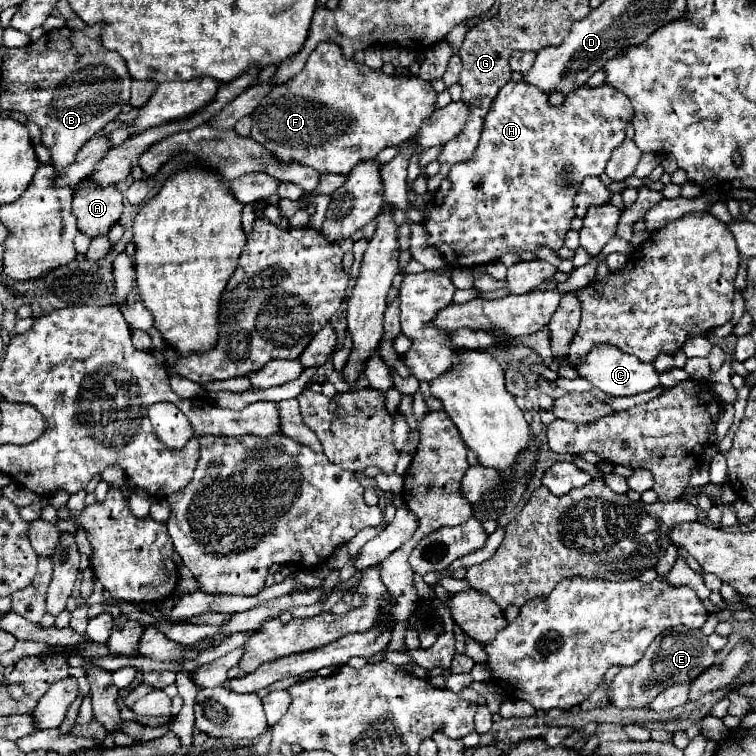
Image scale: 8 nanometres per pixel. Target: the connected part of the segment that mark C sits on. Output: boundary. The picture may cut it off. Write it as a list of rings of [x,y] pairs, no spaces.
[[[613,346],[587,354],[577,366],[577,374],[581,378],[587,378],[595,388],[603,390],[609,396],[635,396],[639,392],[647,392],[659,386],[659,374],[653,364],[645,364],[631,354],[615,350]]]

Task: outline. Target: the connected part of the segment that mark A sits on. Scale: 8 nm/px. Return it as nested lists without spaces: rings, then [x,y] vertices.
[[[87,180],[75,186],[73,214],[77,216],[77,228],[91,240],[105,236],[109,228],[119,222],[121,212],[123,194],[117,186],[97,188]]]

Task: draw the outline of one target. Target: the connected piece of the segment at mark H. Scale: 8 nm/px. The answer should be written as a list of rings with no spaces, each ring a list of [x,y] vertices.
[[[507,82],[499,90],[499,96],[495,96],[495,100],[493,100],[493,104],[491,104],[491,108],[489,108],[489,112],[485,116],[481,140],[479,140],[479,144],[477,144],[477,148],[473,152],[473,158],[467,160],[465,164],[453,164],[451,166],[449,176],[447,176],[447,180],[451,182],[451,190],[447,192],[447,196],[443,198],[441,204],[433,204],[427,220],[423,222],[423,228],[429,234],[427,246],[437,248],[451,268],[471,268],[471,266],[489,264],[489,262],[499,260],[507,252],[519,254],[519,252],[535,252],[539,248],[551,248],[551,252],[557,254],[563,248],[565,234],[571,230],[571,220],[575,218],[575,212],[573,212],[573,198],[577,194],[575,184],[581,184],[581,180],[587,178],[587,176],[601,176],[603,174],[605,164],[611,158],[611,152],[625,140],[625,128],[631,122],[631,118],[633,118],[633,108],[631,108],[629,98],[623,92],[609,86],[609,84],[601,84],[597,88],[581,86],[581,88],[577,88],[577,90],[573,90],[571,94],[565,96],[563,106],[553,108],[547,102],[547,94],[543,94],[539,88],[535,88],[531,84],[523,84],[523,82]]]

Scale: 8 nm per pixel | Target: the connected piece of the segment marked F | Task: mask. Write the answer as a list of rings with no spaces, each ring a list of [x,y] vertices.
[[[323,42],[311,52],[305,68],[297,76],[281,86],[275,86],[261,100],[251,114],[251,138],[271,150],[279,162],[307,164],[321,174],[347,174],[357,162],[371,160],[383,148],[401,146],[411,140],[421,122],[437,110],[435,104],[437,92],[427,80],[413,74],[387,76],[381,70],[371,70],[367,64],[357,64],[351,58],[345,58],[337,44]]]

